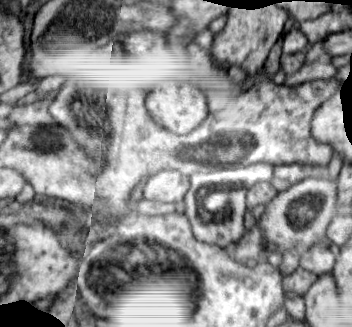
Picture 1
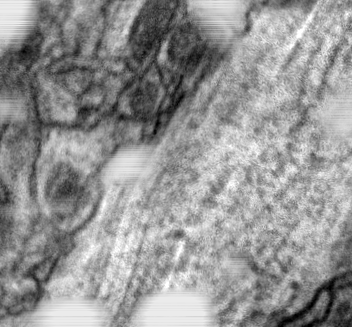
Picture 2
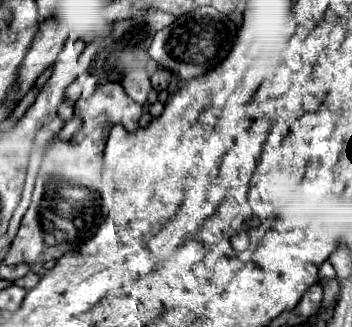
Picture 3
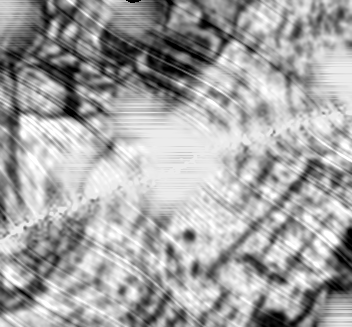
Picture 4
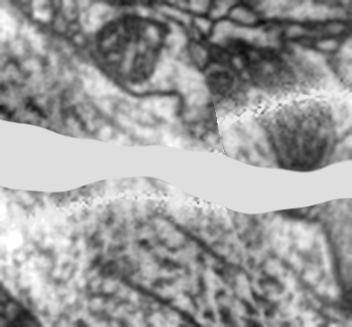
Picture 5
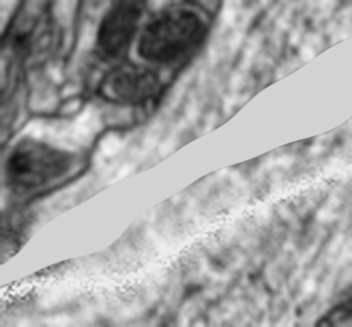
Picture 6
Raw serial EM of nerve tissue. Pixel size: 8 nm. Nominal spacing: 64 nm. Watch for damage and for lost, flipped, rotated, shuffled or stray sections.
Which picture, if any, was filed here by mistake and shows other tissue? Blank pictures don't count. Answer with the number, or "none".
1

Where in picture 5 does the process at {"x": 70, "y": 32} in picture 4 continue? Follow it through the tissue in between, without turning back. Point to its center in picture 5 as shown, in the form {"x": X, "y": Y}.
{"x": 239, "y": 14}

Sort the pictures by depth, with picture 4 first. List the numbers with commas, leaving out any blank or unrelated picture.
4, 2, 6, 5, 3

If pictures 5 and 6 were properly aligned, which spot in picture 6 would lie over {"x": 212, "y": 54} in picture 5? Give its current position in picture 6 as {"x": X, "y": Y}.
{"x": 95, "y": 88}

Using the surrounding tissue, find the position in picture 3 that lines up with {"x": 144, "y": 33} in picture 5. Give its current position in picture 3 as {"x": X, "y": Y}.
{"x": 59, "y": 192}

